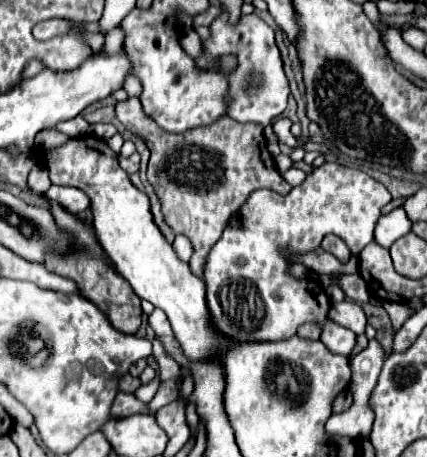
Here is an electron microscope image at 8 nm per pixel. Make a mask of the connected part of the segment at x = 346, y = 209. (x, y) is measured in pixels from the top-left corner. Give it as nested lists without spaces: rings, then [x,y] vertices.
[[[324,163],[322,167],[314,169],[312,175],[298,187],[294,187],[288,195],[280,195],[270,189],[256,189],[248,201],[238,209],[238,217],[230,219],[222,237],[216,245],[212,245],[206,263],[204,263],[204,283],[206,283],[206,303],[212,327],[224,335],[228,341],[234,343],[254,343],[254,341],[286,341],[290,339],[296,329],[304,323],[322,323],[324,333],[322,339],[334,353],[350,355],[352,347],[356,345],[356,335],[350,329],[344,329],[328,319],[330,299],[326,297],[324,289],[310,279],[292,279],[288,275],[288,261],[280,255],[280,247],[286,247],[294,253],[308,253],[320,247],[324,235],[338,235],[346,241],[350,251],[358,255],[374,237],[374,225],[380,217],[380,209],[390,203],[388,189],[374,181],[370,175],[350,169],[338,163]]]

